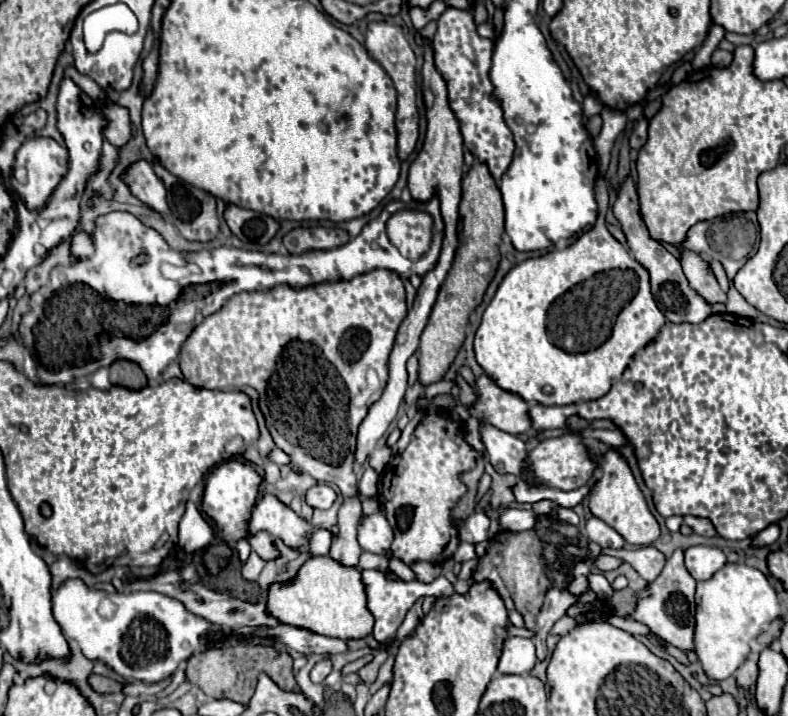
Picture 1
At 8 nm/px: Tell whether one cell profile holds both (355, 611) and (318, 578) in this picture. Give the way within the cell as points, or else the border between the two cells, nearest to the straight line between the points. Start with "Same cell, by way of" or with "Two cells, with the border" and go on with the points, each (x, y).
Same cell, by way of (334, 599)

